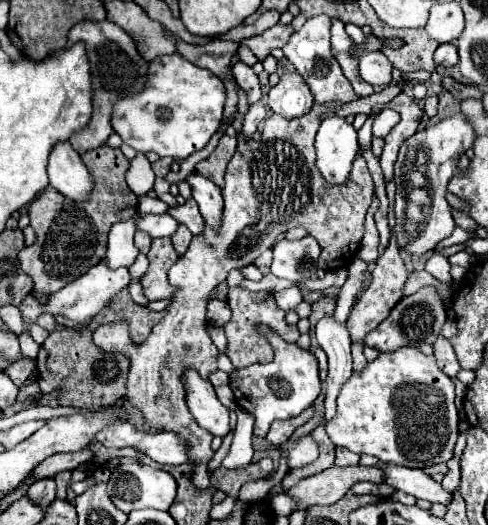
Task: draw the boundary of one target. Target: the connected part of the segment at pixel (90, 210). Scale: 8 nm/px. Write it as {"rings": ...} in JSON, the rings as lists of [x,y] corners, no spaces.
{"rings":[[[101,146],[85,152],[83,164],[93,174],[93,192],[87,202],[73,202],[63,198],[51,186],[35,198],[29,206],[31,226],[37,234],[37,240],[19,252],[19,264],[25,274],[35,282],[35,292],[41,296],[51,296],[63,286],[83,276],[91,266],[97,266],[107,248],[107,234],[115,222],[129,220],[137,210],[137,196],[129,190],[125,182],[125,172],[129,160],[119,148]]]}

